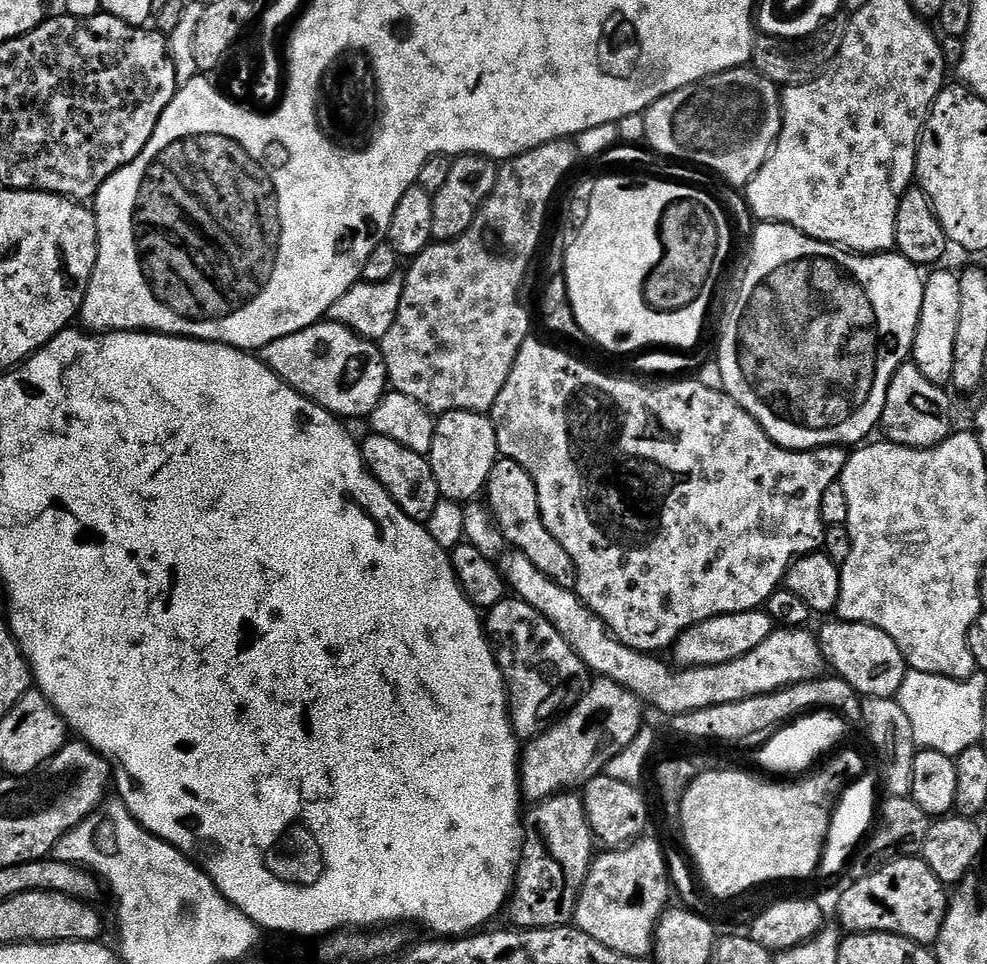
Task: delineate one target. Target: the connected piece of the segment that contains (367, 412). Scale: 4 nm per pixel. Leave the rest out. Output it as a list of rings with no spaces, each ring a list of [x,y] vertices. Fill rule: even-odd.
[[[335,322],[311,324],[306,330],[270,342],[259,349],[265,366],[274,370],[298,394],[337,418],[371,417],[389,387],[384,356],[373,341]]]

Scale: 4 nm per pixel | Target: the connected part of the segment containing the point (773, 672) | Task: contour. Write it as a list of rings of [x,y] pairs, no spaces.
[[[505,551],[498,564],[507,587],[511,591],[513,588],[516,591],[513,593],[519,599],[534,606],[534,610],[546,617],[554,630],[558,630],[558,634],[570,642],[574,654],[582,658],[589,673],[596,672],[592,674],[613,680],[626,691],[635,694],[645,705],[653,704],[658,711],[665,712],[668,718],[706,710],[710,706],[742,702],[750,696],[781,692],[795,684],[817,679],[823,673],[820,671],[826,668],[817,633],[808,632],[804,628],[774,630],[770,638],[762,642],[762,646],[750,650],[750,654],[742,658],[734,658],[734,662],[697,668],[663,664],[659,655],[636,652],[616,639],[608,627],[580,601],[575,591],[558,586],[558,582],[546,578],[546,574],[542,574],[542,570],[538,570],[524,552]]]

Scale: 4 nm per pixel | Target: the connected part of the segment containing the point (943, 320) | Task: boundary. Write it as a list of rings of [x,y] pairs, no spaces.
[[[940,270],[929,271],[932,273],[927,273],[924,282],[922,314],[918,318],[918,330],[910,360],[918,366],[918,370],[922,370],[922,374],[926,374],[926,378],[930,378],[930,382],[944,386],[951,381],[954,370],[954,346],[955,339],[958,338],[958,313],[962,307],[962,294],[960,293],[960,278],[955,271],[953,273],[936,271]]]

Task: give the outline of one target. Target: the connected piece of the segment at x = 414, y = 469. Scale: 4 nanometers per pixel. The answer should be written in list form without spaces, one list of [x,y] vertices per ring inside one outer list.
[[[368,434],[368,437],[362,440],[360,453],[363,454],[364,464],[372,473],[372,477],[392,495],[396,505],[410,519],[428,521],[430,514],[434,514],[434,506],[438,506],[438,502],[442,499],[428,457],[414,450],[406,450],[406,446],[394,442],[394,438],[375,434]]]

